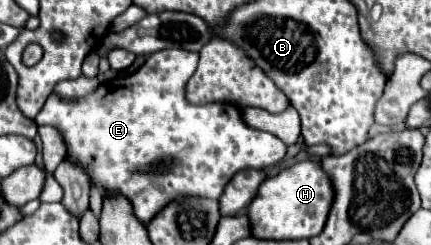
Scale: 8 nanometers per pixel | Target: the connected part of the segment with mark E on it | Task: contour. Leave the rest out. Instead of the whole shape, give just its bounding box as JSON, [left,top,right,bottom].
[35,47,287,225]

